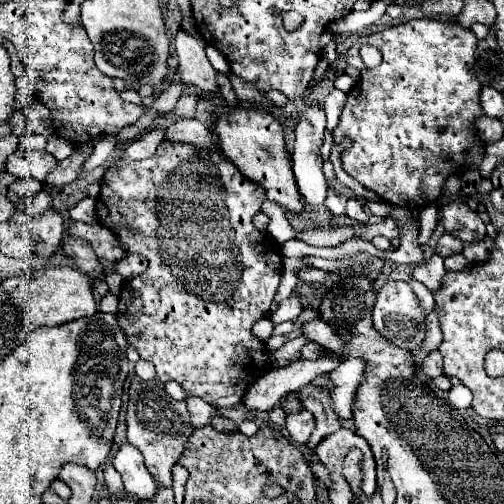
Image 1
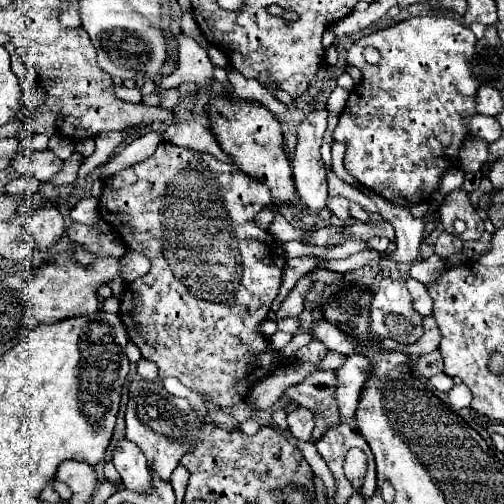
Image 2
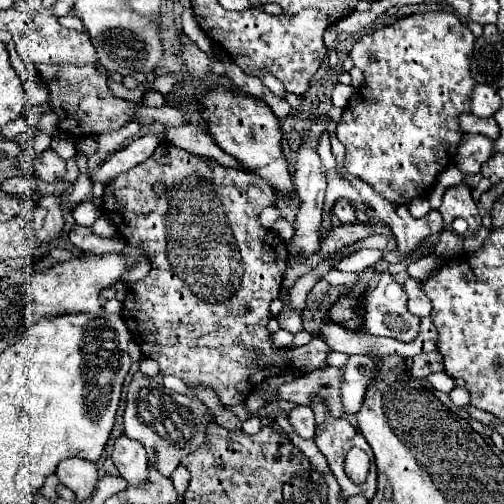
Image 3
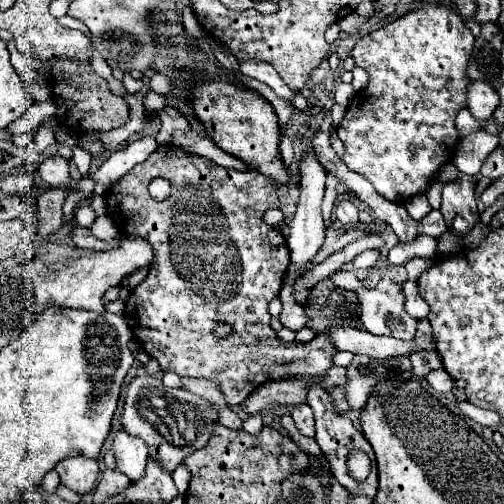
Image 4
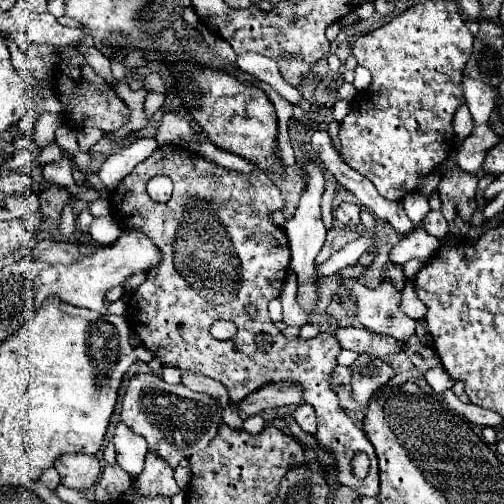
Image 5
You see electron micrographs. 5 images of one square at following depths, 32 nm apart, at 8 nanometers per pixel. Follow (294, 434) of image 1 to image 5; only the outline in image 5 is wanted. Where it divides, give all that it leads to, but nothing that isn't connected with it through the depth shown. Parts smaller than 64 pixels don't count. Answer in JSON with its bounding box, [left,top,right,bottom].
[294,404,316,434]

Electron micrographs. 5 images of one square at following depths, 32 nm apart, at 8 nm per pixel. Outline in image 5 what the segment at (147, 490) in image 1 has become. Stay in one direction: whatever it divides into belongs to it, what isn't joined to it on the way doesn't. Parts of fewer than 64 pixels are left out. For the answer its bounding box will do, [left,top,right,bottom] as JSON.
[114,422,148,478]

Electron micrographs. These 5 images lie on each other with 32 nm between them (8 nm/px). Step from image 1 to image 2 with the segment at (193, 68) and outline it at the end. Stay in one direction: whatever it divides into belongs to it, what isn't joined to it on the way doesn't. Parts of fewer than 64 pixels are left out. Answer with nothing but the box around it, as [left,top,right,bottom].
[158,32,214,92]

